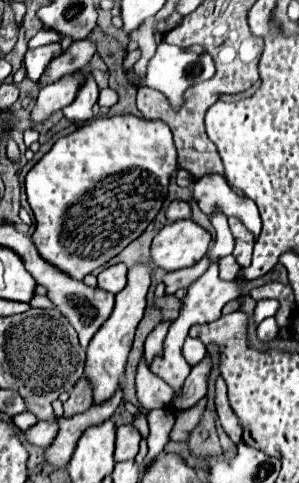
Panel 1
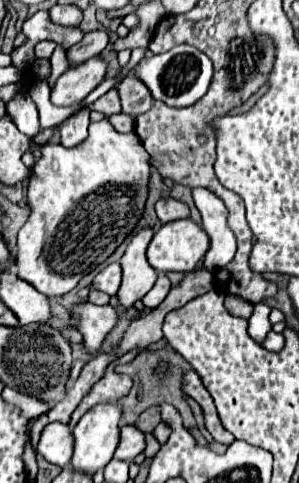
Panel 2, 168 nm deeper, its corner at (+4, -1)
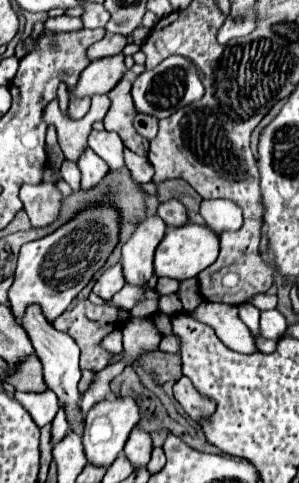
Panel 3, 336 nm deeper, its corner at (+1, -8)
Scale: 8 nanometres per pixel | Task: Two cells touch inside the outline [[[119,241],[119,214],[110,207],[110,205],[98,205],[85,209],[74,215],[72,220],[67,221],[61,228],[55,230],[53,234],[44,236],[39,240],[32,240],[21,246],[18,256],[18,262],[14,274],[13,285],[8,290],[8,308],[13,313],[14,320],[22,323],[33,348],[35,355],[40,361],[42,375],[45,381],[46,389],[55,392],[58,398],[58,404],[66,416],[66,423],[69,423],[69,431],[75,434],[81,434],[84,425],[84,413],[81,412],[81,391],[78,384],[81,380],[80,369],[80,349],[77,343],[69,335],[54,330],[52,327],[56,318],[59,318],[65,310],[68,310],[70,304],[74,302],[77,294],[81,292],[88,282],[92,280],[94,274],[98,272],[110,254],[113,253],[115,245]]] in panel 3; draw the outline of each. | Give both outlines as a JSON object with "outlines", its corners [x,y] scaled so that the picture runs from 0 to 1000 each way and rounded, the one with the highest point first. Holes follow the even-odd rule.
{"outlines":[[[[328,424],[247,445],[177,484],[70,509],[43,590],[27,600],[27,638],[47,663],[77,669],[94,636],[120,634],[174,671],[328,563],[398,499],[398,443],[368,424]]],[[[120,634],[94,636],[84,644],[74,679],[97,694],[97,702],[104,702],[117,723],[117,735],[134,747],[154,805],[184,812],[194,836],[204,849],[214,851],[221,876],[231,876],[231,892],[271,899],[284,857],[271,853],[271,810],[261,803],[274,781],[274,764],[268,764],[268,723],[258,718],[258,710],[237,696],[181,683],[174,671],[154,669],[154,660]]]]}

